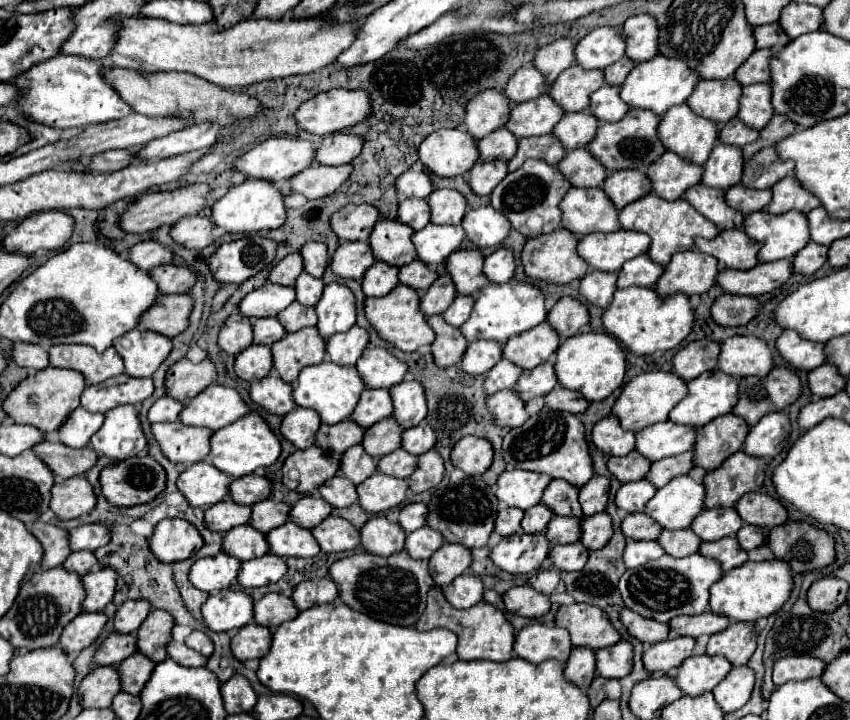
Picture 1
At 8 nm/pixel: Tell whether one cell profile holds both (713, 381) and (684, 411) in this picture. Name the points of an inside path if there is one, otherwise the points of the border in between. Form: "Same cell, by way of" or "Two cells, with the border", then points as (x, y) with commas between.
Same cell, by way of (698, 399)

